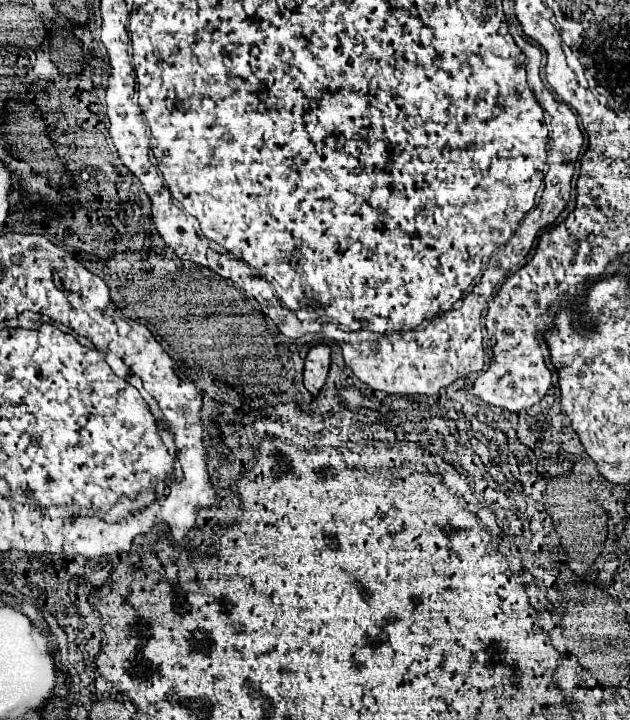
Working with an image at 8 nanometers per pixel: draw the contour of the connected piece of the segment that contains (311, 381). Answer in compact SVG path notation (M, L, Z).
M317 344L309 350L307 354L307 360L305 360L305 388L317 396L321 386L325 384L327 380L327 372L329 372L329 354L331 354L331 348L327 344Z

